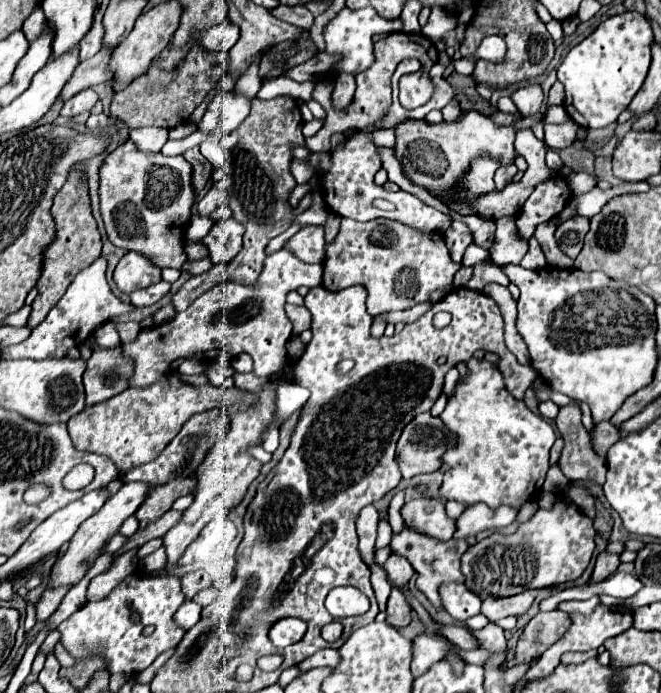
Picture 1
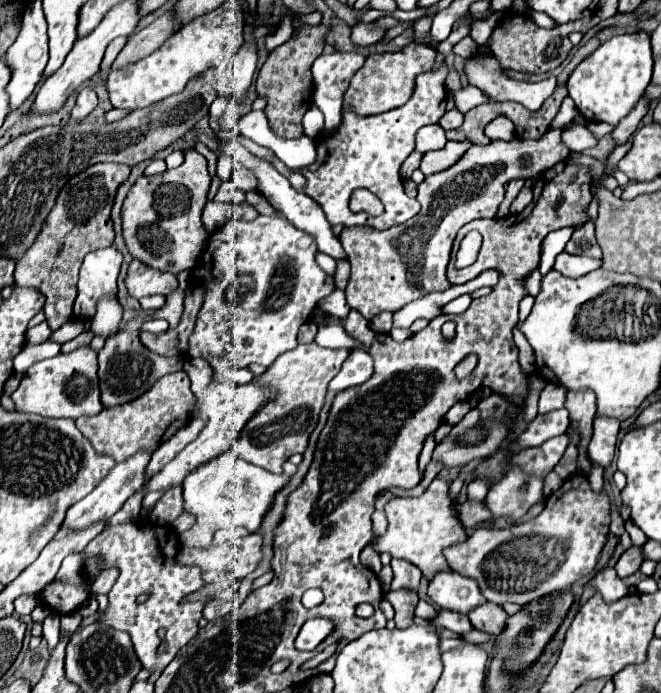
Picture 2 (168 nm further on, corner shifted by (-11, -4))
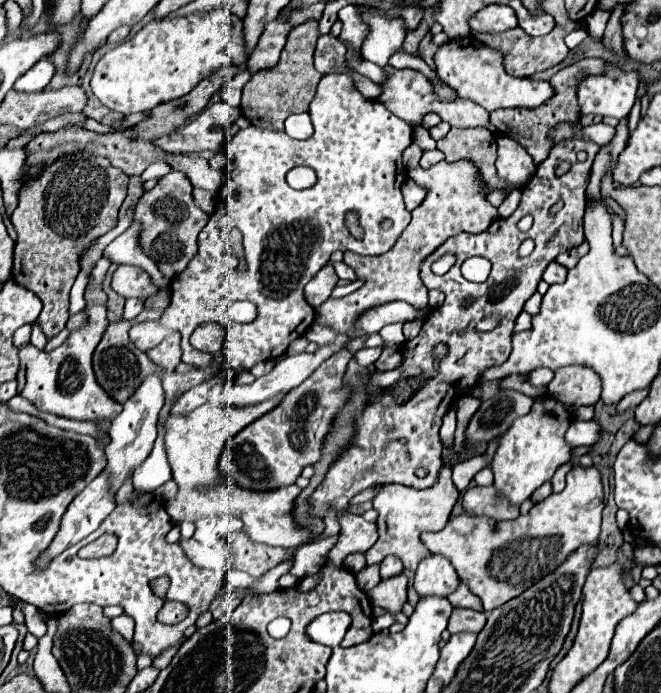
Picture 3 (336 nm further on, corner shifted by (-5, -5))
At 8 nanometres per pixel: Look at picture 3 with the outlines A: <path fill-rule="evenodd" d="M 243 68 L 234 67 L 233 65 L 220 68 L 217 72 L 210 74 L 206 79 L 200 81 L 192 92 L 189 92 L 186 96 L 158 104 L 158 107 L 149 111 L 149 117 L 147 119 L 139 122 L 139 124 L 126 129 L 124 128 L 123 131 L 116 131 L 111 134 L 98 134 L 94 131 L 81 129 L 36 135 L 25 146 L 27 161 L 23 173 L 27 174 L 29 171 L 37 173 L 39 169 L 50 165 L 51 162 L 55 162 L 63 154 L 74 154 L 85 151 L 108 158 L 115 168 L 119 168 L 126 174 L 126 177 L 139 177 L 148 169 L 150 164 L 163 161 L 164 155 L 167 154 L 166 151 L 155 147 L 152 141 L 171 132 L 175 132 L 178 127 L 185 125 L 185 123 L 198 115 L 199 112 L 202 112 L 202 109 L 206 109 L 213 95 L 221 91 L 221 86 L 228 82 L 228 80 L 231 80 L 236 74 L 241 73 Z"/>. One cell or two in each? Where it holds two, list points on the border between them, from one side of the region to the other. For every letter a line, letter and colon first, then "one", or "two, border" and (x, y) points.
A: one

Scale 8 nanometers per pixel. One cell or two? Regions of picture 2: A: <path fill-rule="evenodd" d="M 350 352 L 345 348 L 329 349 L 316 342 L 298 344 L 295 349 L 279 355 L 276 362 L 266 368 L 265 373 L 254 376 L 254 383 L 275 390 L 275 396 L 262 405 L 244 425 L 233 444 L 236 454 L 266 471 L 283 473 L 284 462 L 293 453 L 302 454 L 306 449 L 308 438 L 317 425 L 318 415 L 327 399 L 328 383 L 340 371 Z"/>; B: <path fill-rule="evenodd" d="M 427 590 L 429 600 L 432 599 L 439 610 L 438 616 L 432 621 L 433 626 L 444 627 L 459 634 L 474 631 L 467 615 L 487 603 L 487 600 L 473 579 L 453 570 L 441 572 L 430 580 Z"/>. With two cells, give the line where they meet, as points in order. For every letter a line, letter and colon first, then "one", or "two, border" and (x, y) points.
A: one
B: two, border (439, 610), (453, 610), (466, 615)

